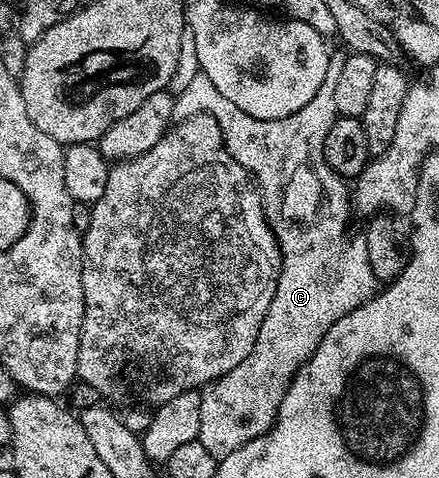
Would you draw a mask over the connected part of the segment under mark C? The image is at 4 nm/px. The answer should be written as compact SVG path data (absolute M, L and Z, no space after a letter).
M336 54L329 55L328 69L326 70L326 78L322 82L322 86L318 90L318 94L314 94L314 98L310 98L310 102L306 102L306 106L302 106L302 110L298 110L294 114L290 114L286 118L278 118L277 120L259 120L253 116L248 116L244 112L236 111L234 102L230 102L230 98L222 98L222 94L218 94L218 89L214 87L214 82L210 82L210 78L206 78L206 74L200 71L194 78L190 86L186 90L182 90L180 95L176 96L176 105L174 106L174 117L183 118L185 116L193 116L194 114L202 114L208 112L212 116L219 118L221 121L228 120L227 127L232 128L260 128L260 157L257 158L255 175L258 177L258 187L260 190L260 198L264 202L264 217L268 220L268 225L271 226L276 240L280 244L280 257L284 264L280 268L280 277L278 278L278 286L274 298L270 302L270 310L266 310L266 318L262 322L262 326L258 330L258 338L254 342L254 346L250 350L250 354L246 354L246 358L242 362L238 362L238 366L234 366L234 370L230 370L230 374L226 374L222 378L213 380L207 385L206 391L202 395L202 415L198 421L198 439L201 444L210 450L210 454L217 458L223 458L234 454L234 450L238 450L242 446L246 446L246 442L250 442L254 438L258 438L262 434L266 434L272 429L276 423L276 415L282 406L282 398L286 398L288 387L291 386L296 372L305 362L314 354L314 350L318 350L318 342L322 342L322 338L326 338L326 330L330 330L330 326L334 326L334 322L338 322L338 318L346 318L346 314L350 314L350 310L358 310L358 306L362 306L368 300L372 299L378 291L378 281L374 270L370 270L370 258L366 254L366 242L363 235L347 236L344 231L348 228L348 208L350 212L350 188L346 185L345 177L334 172L332 168L324 161L324 147L326 146L326 134L330 134L330 126L334 126L337 113L334 106L334 86L337 85L338 74L341 73L345 57Z

